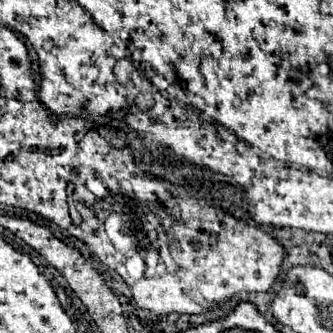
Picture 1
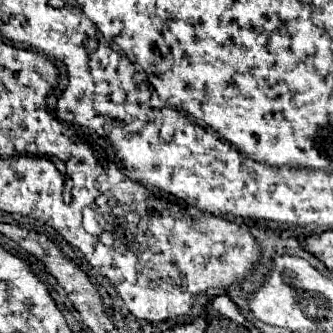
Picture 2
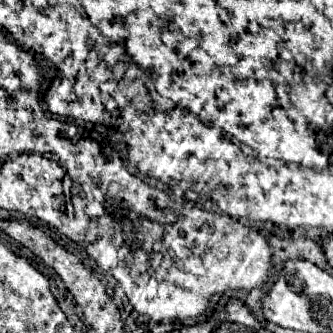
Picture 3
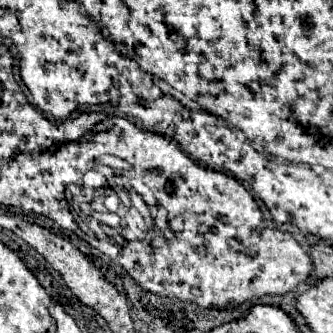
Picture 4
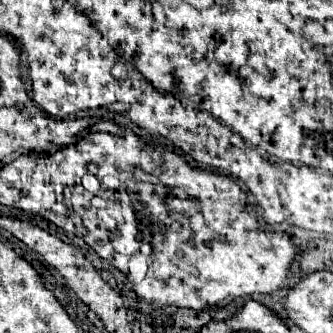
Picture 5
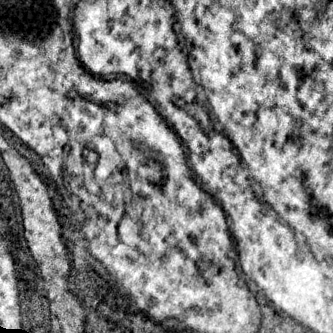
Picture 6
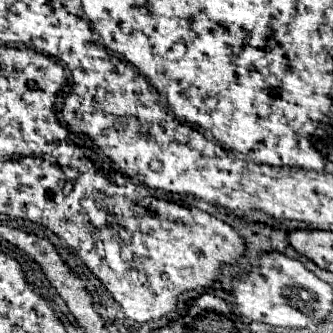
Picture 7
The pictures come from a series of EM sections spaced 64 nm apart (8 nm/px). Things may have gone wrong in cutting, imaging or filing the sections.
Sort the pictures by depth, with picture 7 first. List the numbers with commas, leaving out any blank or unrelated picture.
7, 2, 3, 1, 5, 4, 6

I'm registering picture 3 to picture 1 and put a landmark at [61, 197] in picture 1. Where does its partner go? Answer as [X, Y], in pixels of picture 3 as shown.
[59, 199]

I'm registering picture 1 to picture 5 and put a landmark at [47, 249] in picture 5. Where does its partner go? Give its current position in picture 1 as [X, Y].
[48, 247]

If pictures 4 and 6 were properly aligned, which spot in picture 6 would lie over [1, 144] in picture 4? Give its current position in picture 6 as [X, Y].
[30, 70]

